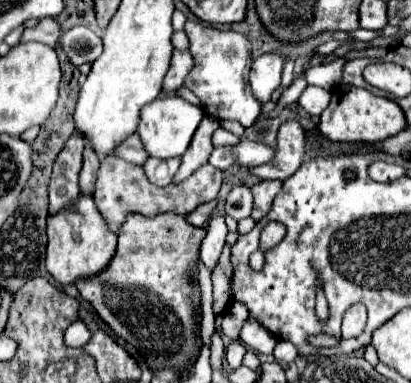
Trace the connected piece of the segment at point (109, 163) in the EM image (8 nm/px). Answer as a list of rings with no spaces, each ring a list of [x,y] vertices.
[[[112,156],[108,160],[102,160],[102,164],[100,164],[96,190],[94,190],[94,202],[100,208],[100,214],[104,216],[108,228],[114,234],[118,234],[118,230],[124,224],[124,218],[128,214],[138,212],[142,216],[158,216],[158,214],[164,214],[164,212],[176,212],[180,216],[186,216],[186,214],[194,212],[200,204],[216,198],[218,192],[220,192],[220,186],[222,186],[220,176],[212,176],[212,166],[204,164],[190,178],[182,180],[180,184],[156,188],[154,184],[148,182],[142,166],[126,162],[118,156]]]

